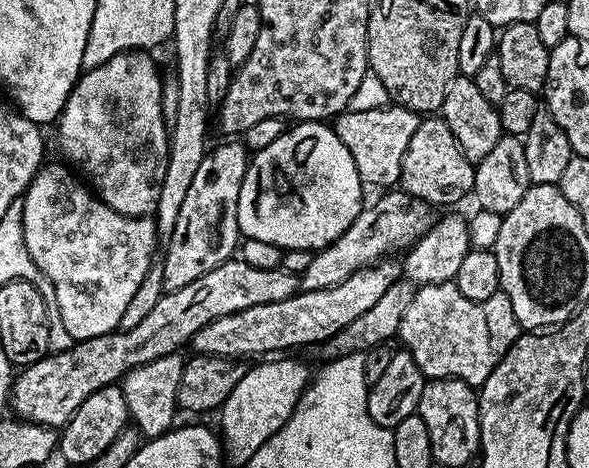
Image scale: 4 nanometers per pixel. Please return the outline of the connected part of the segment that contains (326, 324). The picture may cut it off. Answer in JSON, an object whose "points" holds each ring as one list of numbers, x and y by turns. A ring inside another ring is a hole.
{"points":[[381,261,374,266,365,267,361,271,352,273,347,280,330,288,315,291,299,290,287,300,271,301,268,304,254,305,241,309,204,325,192,340,192,347,197,354,215,355,225,359,246,361,249,355,254,357,270,357,275,353,290,353,293,347,310,347,313,343,325,345,334,336,339,335,352,321,356,321,399,278,400,267,396,262]]}

